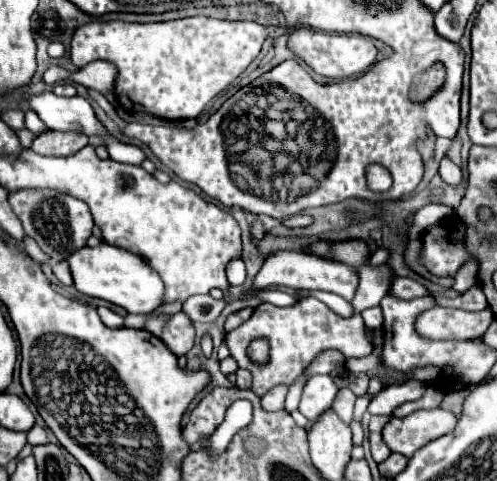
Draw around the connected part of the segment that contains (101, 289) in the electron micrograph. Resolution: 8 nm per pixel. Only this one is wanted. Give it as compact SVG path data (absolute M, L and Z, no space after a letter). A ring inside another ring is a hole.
M101 243L97 247L83 247L77 249L77 253L71 253L67 259L73 275L75 289L89 297L99 297L109 303L115 303L127 313L137 315L149 315L151 311L159 309L163 305L163 281L159 275L137 255L123 251L115 245Z

